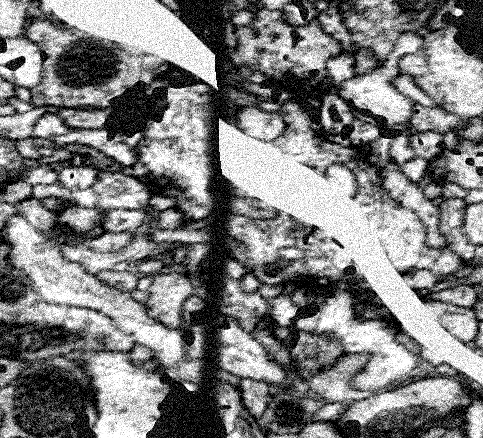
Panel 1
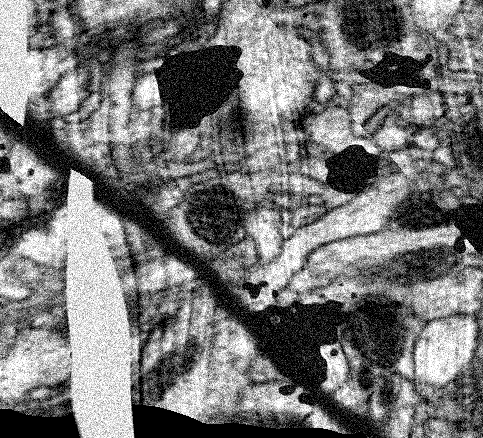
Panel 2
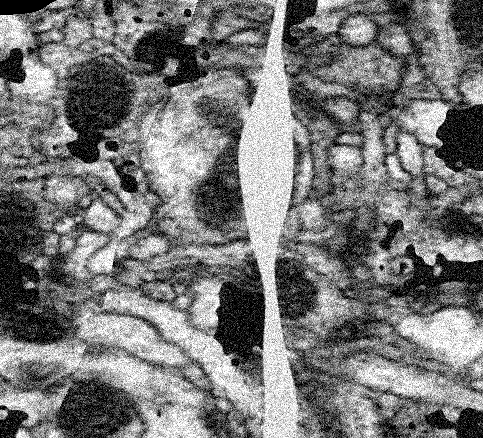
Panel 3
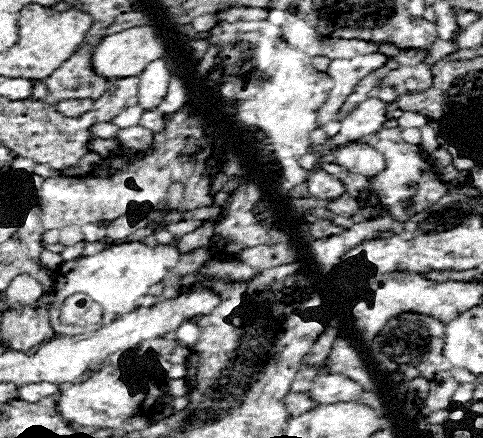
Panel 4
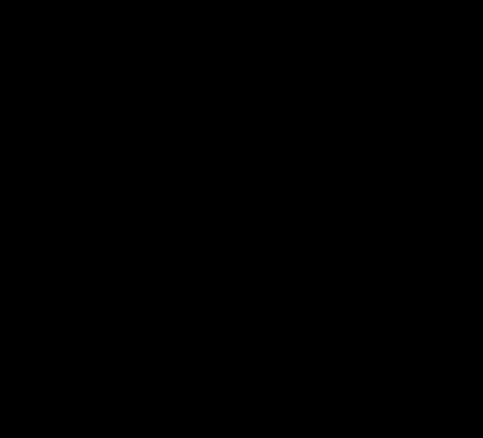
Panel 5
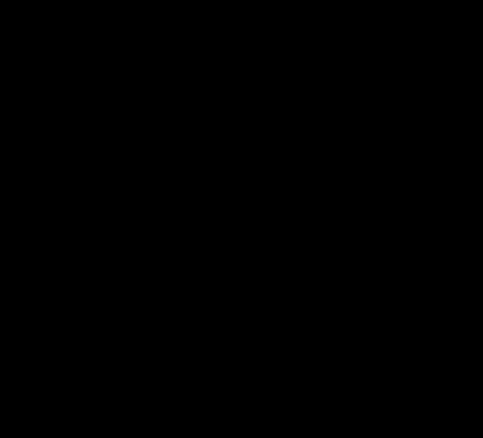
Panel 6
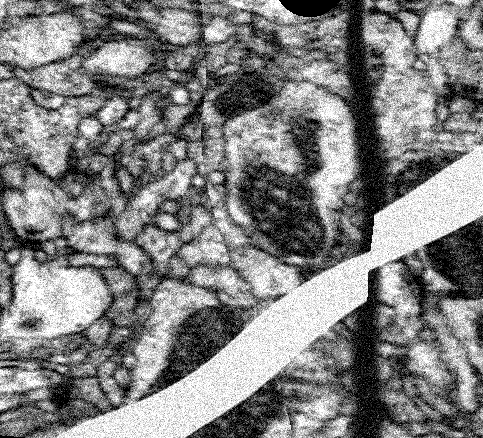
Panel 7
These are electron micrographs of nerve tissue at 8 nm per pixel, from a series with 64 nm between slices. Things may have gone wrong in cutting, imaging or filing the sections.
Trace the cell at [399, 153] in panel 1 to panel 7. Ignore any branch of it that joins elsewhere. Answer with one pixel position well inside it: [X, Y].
[51, 101]

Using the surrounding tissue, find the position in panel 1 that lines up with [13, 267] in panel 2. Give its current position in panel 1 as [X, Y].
[386, 353]

